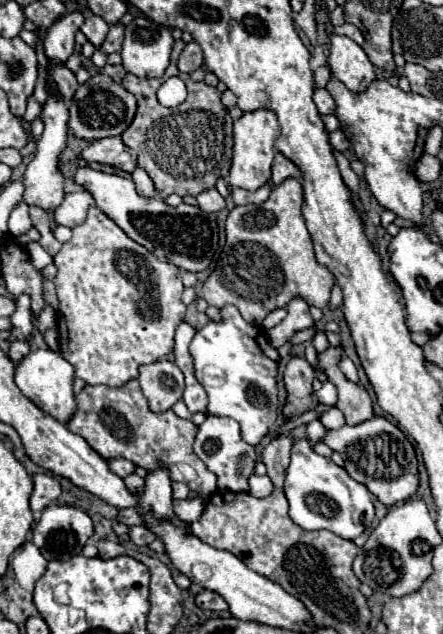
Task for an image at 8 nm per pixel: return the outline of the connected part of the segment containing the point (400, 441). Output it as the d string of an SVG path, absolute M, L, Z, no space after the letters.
M373 416L357 426L343 426L339 430L329 430L323 440L331 450L339 452L347 474L367 486L367 490L377 496L377 500L385 506L393 506L397 502L409 500L419 488L419 472L417 472L417 456L413 444L405 438L405 434L387 418Z

